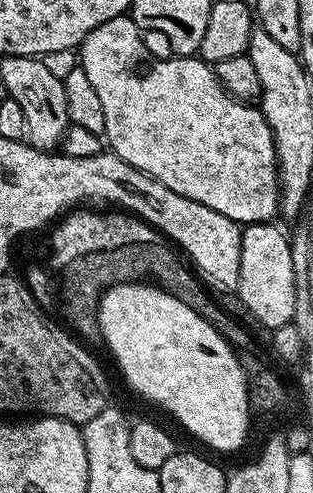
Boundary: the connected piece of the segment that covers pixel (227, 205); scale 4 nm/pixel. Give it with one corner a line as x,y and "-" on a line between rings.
129,16
113,18
100,28
96,28
83,40
80,47
80,68
88,72
88,80
92,88
96,88
96,93
100,96
100,104
104,107
104,128
106,129
104,138
109,149
120,160
132,164
140,172
160,180
164,188
172,188
172,192
180,192
180,196
188,196
188,200
196,200
196,204
204,204
212,208
212,212
220,212
220,216
228,216
228,220
239,224
249,224
251,222
269,222
280,210
280,191
278,188
278,157
274,147
274,137
270,131
270,125
261,109
257,105
237,102
229,92
222,87
220,80
215,76
213,69
197,56
165,56
157,58
150,54
146,47
143,31
139,30
134,19

